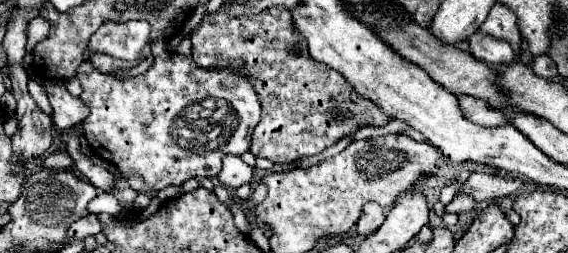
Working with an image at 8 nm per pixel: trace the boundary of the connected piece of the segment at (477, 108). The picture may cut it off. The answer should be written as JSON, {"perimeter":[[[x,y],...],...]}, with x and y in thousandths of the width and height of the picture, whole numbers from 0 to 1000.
{"perimeter":[[[806,375],[806,407],[810,407],[810,431],[813,447],[820,447],[820,470],[842,486],[842,494],[852,494],[852,502],[877,502],[877,494],[891,494],[898,486],[891,439],[880,439],[880,431],[866,431],[859,423],[852,399],[838,391],[838,383],[817,383],[817,375]]]}

